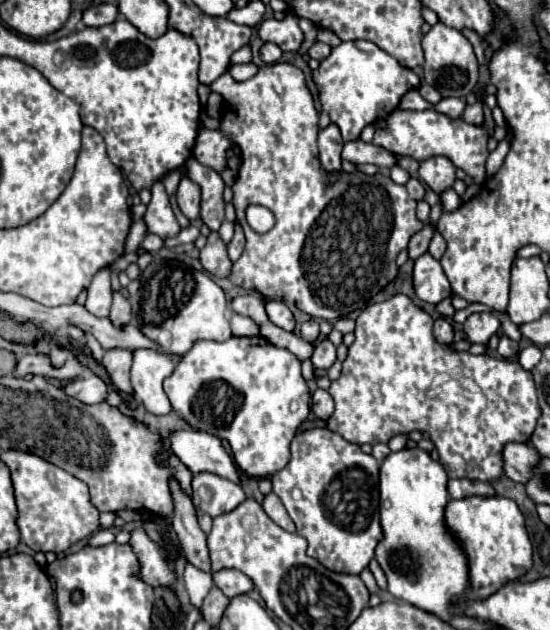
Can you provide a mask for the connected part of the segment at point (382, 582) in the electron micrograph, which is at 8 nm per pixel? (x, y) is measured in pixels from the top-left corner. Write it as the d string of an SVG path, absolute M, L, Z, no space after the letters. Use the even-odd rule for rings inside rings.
M374 558L370 564L368 564L368 568L370 568L370 571L372 572L380 590L387 590L386 576L380 567L380 564L378 564L378 560L376 560L376 558Z

